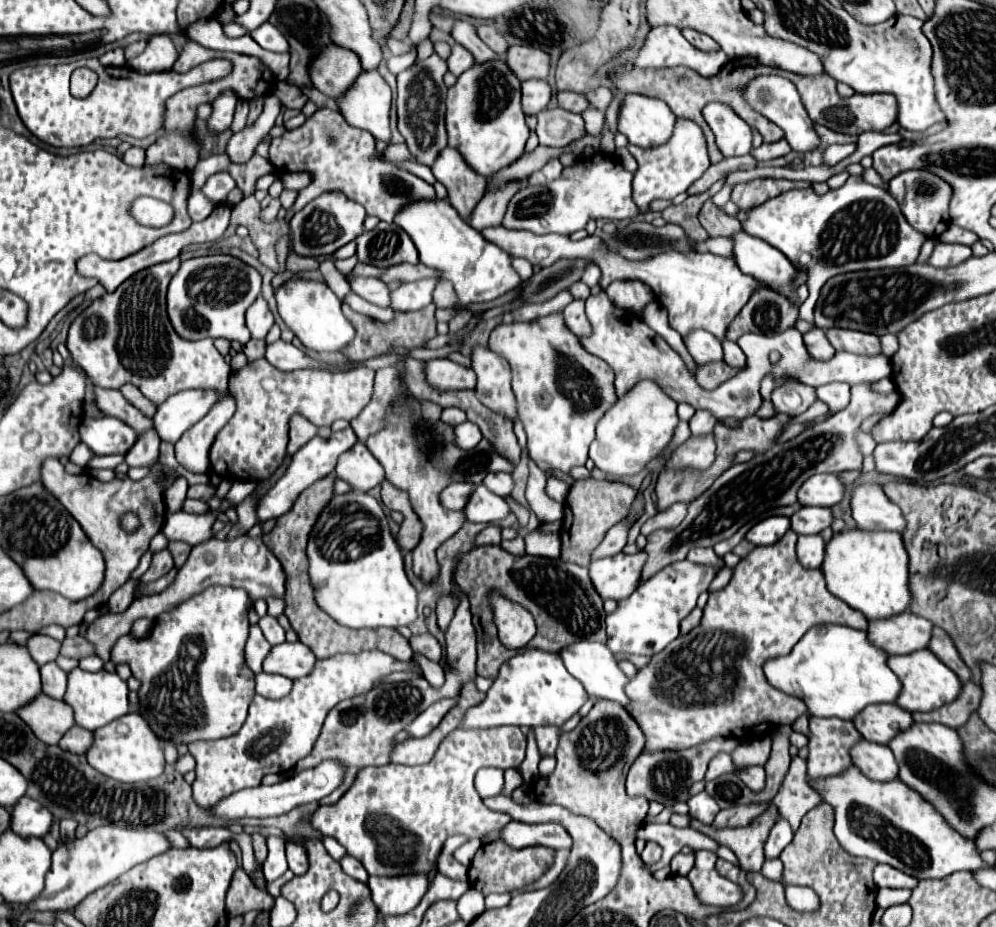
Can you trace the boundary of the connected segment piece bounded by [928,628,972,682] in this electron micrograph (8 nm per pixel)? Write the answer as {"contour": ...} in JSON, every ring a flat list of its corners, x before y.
{"contour":[[936,628,932,632,932,640,930,640,930,648,942,662,946,662,948,668,952,668,962,682,970,682,972,680,972,672,970,668,962,662,962,656,958,652,958,648,954,646,954,640,942,630,942,628]]}

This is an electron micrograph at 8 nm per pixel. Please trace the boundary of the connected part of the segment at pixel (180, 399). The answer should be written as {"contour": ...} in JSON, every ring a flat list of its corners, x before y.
{"contour":[[184,390,170,396,154,414,154,428,164,442,178,442,178,438,194,426,218,400,212,390]]}

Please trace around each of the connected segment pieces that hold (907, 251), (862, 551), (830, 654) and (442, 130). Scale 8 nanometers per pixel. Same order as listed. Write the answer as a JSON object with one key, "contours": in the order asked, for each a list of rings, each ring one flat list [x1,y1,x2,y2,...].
{"contours":[[[850,176,842,188,828,190,824,196,814,194,812,188,790,190,786,194,780,194,778,198,772,198,770,202,764,202,758,208,750,210,748,220,742,224,742,228,746,234,756,236,768,242,770,246,778,248,800,272,808,274,810,296,800,306,800,318,812,324,814,324,814,306,820,296,820,288,826,284,828,278,844,272,856,272,856,270,910,266,916,262,920,254,920,246,926,240,924,234,920,234,906,222,904,214,898,208,898,202,888,194,888,190,880,186,872,186,858,176]],[[844,530,834,534,826,544,826,558,822,572,828,590,844,600,854,610,860,610,868,620,884,620,910,610,910,574,908,554,902,536,896,532,866,532]],[[828,624,822,628,818,628,818,626,810,628,804,634,804,638,792,648,790,654,766,662,764,674,774,688,802,698,812,716,824,716,824,718,836,716,842,720,854,720,854,716,858,716,870,704,894,704,898,700,898,694,902,692,902,682,890,670,888,658,890,658,890,654,882,652,878,646,874,646,868,640,866,632,854,630,848,626]],[[436,52,422,60,412,64,410,68,402,70,398,74,398,130,404,136,410,152,416,156,418,162,432,166,434,158,438,152,448,144,448,134,446,134,446,84,444,84,444,74,448,72,446,60,442,60]]]}

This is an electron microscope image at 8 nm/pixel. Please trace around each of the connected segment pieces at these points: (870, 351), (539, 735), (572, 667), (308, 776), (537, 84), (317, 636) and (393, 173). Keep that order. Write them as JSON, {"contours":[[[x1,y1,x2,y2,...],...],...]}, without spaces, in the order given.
{"contours":[[[830,328,826,330,826,334,836,350,846,350,846,352,864,354,864,356,876,356,880,352,880,340,874,334,842,330,842,328]],[[540,726,534,732,536,732,536,742,540,748,540,754,554,754,558,740,562,736,562,728,560,726]],[[582,640,582,642,576,642,576,644,568,646,566,650,562,650,560,656,562,656,564,666,568,668,568,672,584,684,584,688,588,690,588,694,590,694,592,698,614,700,614,702,620,702,624,708,630,708,630,698,626,698,626,692,624,692,626,682,630,682,630,678,622,672,620,662,618,662,616,656,606,648,606,644]],[[324,760,318,766,298,772,290,778,284,778,278,784,272,786,256,786,256,788,246,788,246,790,238,790,226,798,222,798,214,808,210,808,212,818,220,818,220,820,236,820,236,818,266,818,266,816,280,816,288,810,292,810,294,806,306,804,306,802,318,802,320,798,332,794,344,780,346,774,346,766,340,760]],[[526,80,522,82,522,110,526,116,534,116,548,108,550,86,544,80]],[[326,476,318,482,314,482,312,486,308,486,296,500,294,508,280,516,274,524,274,528,264,536,264,544,276,554,276,558,280,560,284,572,286,572,286,592,284,592,284,602,286,602,286,610,284,614,288,616,292,628,296,630,298,638,302,644,306,644,316,658,324,660,330,658,334,654,358,654,364,650,382,650,398,660,412,660,412,646,410,642,392,628,378,628,378,630,352,630,352,628,344,628,338,622,334,622,334,618,330,618,322,608,316,606,314,602,314,588,310,584,310,574,308,574,308,558,306,558,306,546,308,546,308,536,310,530,314,528,314,522,318,520,318,514,328,506,330,498,334,498,334,482,336,476]],[[330,110,330,114,314,114,302,126,286,130,280,138,270,142,270,162,280,172,308,172,312,174,310,186,304,194,298,194,292,210,302,210,308,202,324,192,342,192,346,198,362,204,368,216,376,216,384,222,392,222,394,216,406,208,406,204,418,200,438,202,434,188,422,178,386,162,376,152,376,140,370,132,350,126,340,112]]]}

